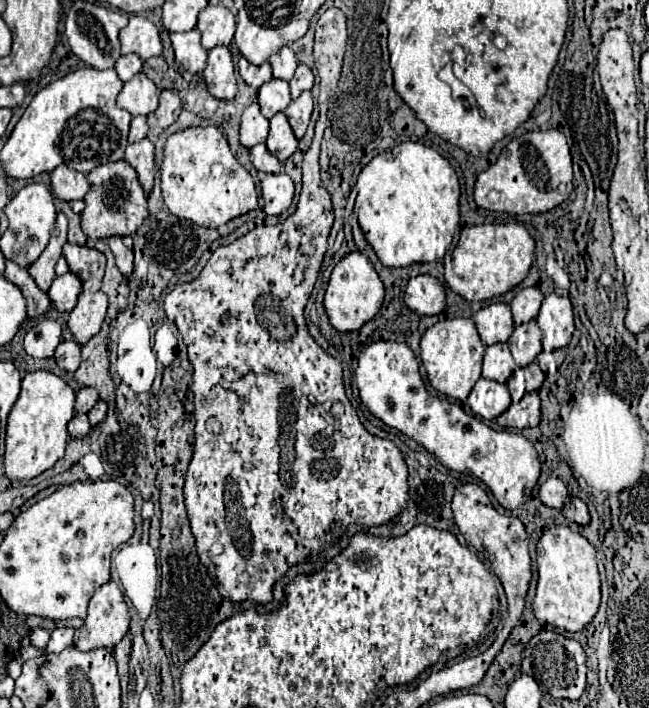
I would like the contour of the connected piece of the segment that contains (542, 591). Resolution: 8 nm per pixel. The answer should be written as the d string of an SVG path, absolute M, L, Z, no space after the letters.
M555 525L537 543L537 595L533 611L539 623L551 623L569 633L581 631L597 613L601 603L601 579L597 571L595 547L577 531Z

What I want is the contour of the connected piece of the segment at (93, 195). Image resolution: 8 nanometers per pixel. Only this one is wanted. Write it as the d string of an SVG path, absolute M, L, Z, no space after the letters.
M121 159L95 167L87 173L87 181L91 189L85 195L85 209L81 213L81 227L85 235L89 235L91 239L133 235L147 217L147 197L135 169Z

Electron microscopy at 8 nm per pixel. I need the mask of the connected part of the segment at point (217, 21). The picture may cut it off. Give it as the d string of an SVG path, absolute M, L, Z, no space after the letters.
M207 5L199 13L197 29L203 35L203 47L209 51L217 45L229 45L235 33L235 15L221 5Z

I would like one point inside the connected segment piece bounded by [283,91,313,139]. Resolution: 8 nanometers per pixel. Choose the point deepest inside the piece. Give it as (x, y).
(299, 111)

